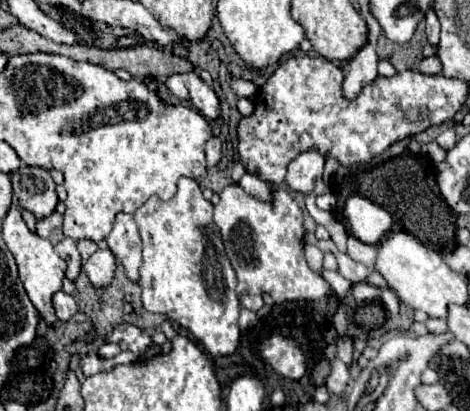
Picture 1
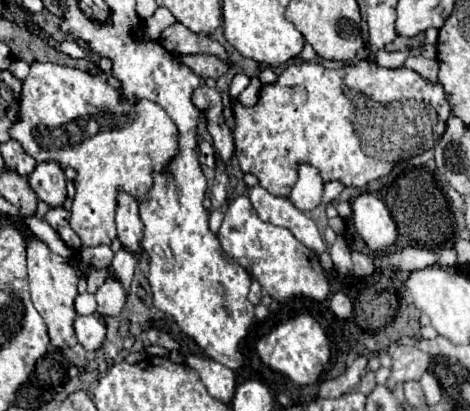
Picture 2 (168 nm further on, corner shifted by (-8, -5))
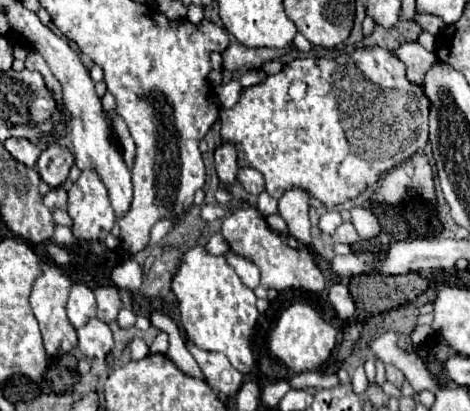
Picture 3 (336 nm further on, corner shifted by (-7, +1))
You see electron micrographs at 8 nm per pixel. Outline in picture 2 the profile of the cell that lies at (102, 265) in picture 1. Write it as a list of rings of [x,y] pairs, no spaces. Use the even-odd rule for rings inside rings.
[[[114,278],[106,280],[94,296],[98,302],[98,314],[102,318],[118,316],[122,312],[124,302],[126,302],[126,294],[122,290],[122,284],[120,284],[120,280],[114,280]]]

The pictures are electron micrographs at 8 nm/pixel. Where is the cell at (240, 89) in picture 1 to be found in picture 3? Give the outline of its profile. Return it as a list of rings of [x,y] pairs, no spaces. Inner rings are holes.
[[[231,80],[229,84],[217,86],[215,88],[215,100],[217,100],[219,108],[235,106],[235,102],[239,100],[239,92],[241,92],[241,84],[237,84],[237,80]]]

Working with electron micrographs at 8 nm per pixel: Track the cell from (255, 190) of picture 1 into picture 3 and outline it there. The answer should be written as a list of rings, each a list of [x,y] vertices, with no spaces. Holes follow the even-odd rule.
[[[261,192],[259,198],[257,198],[257,208],[263,216],[271,216],[271,214],[277,214],[277,200],[271,198],[267,192]]]

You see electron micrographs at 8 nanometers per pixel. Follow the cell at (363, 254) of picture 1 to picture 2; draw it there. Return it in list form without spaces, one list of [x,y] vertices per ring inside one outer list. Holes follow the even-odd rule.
[[[404,248],[400,252],[394,252],[388,256],[392,264],[398,264],[402,272],[414,272],[426,266],[432,266],[436,262],[434,252],[424,250],[424,248]]]

